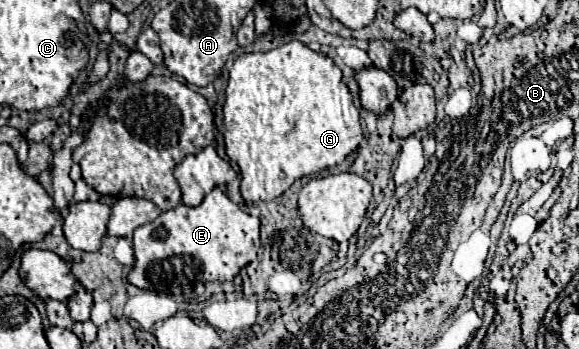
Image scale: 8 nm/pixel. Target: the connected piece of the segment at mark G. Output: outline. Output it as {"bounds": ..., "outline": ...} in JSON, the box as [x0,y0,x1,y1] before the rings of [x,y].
{"bounds":[223,40,363,202],"outline":[[[291,40],[269,52],[241,54],[229,70],[223,114],[225,152],[229,160],[239,164],[241,194],[249,202],[273,200],[301,176],[317,174],[341,164],[363,140],[359,110],[343,82],[341,70],[329,56],[313,52],[299,40]]]}

